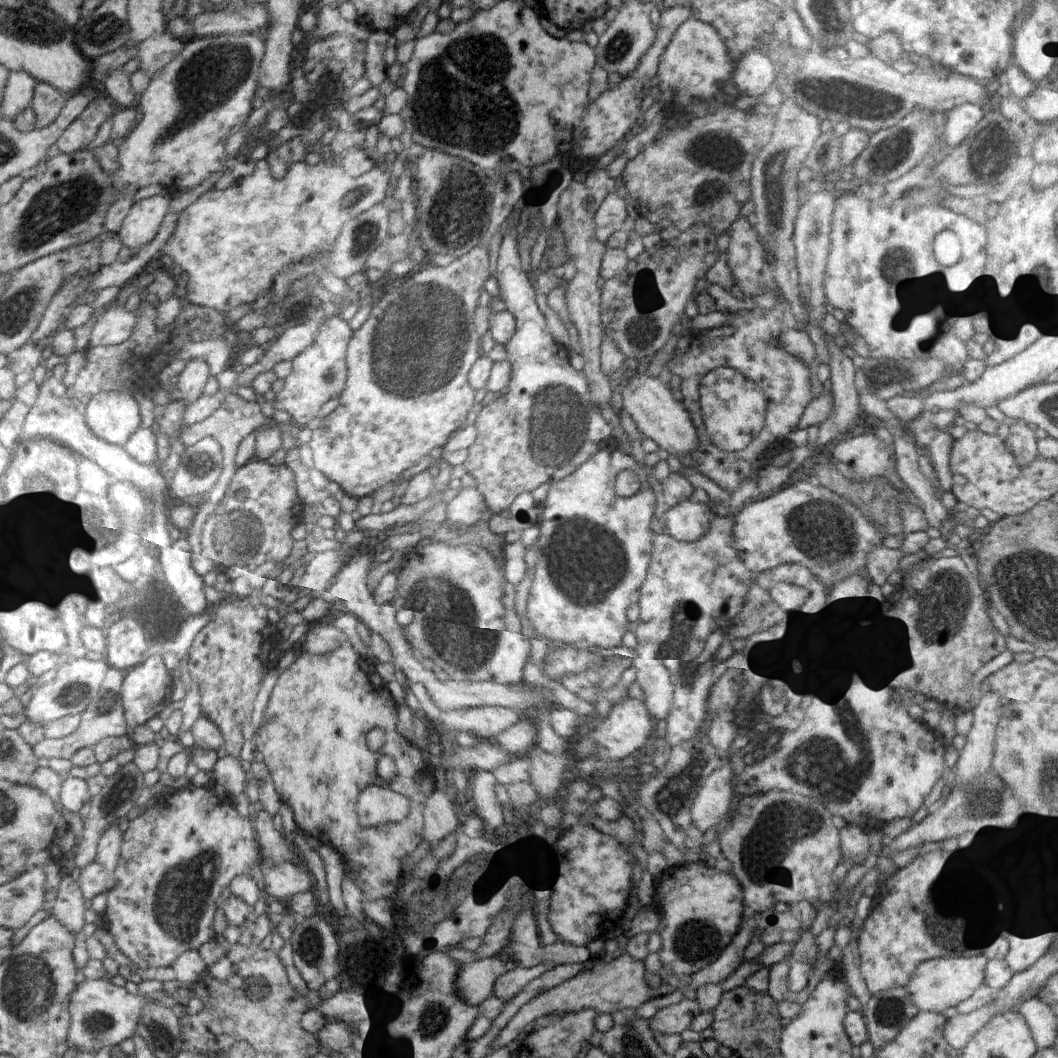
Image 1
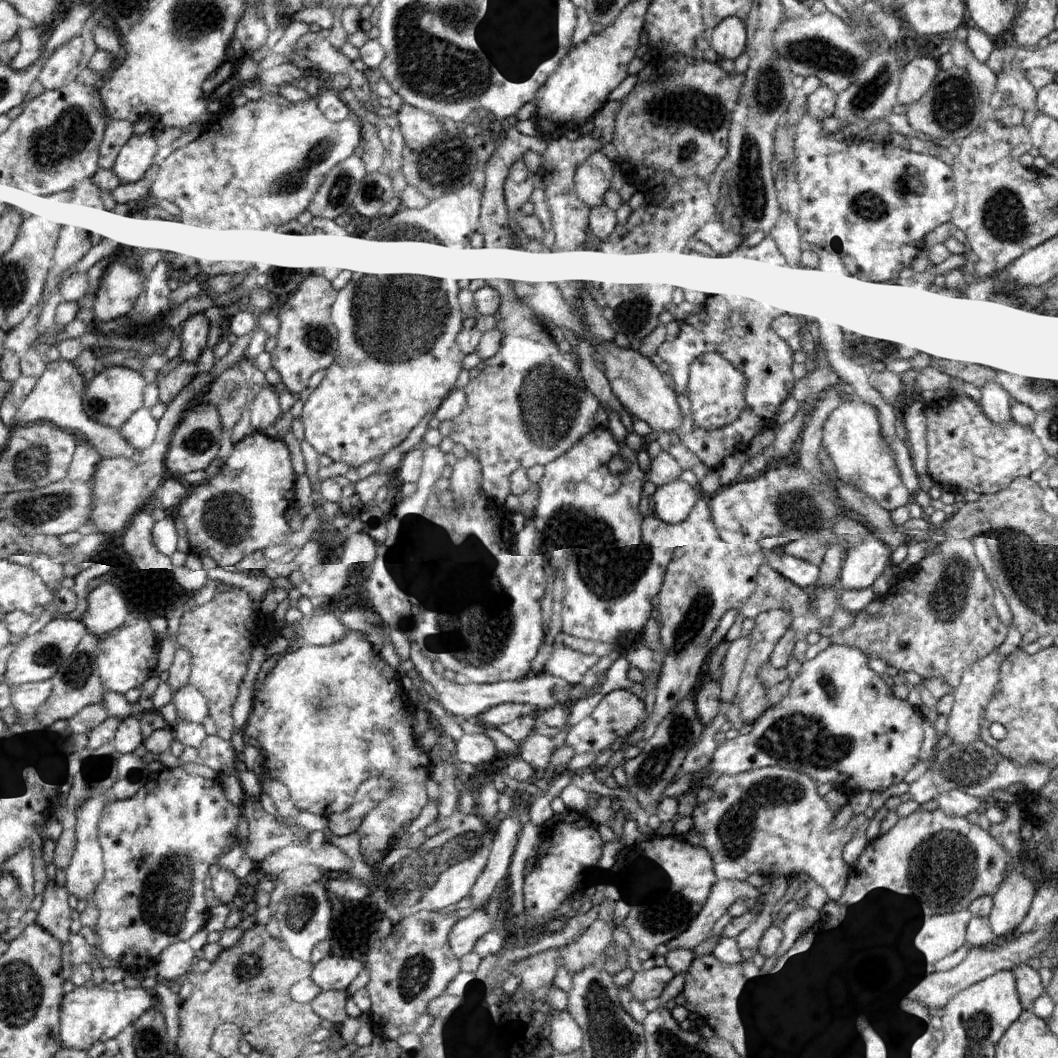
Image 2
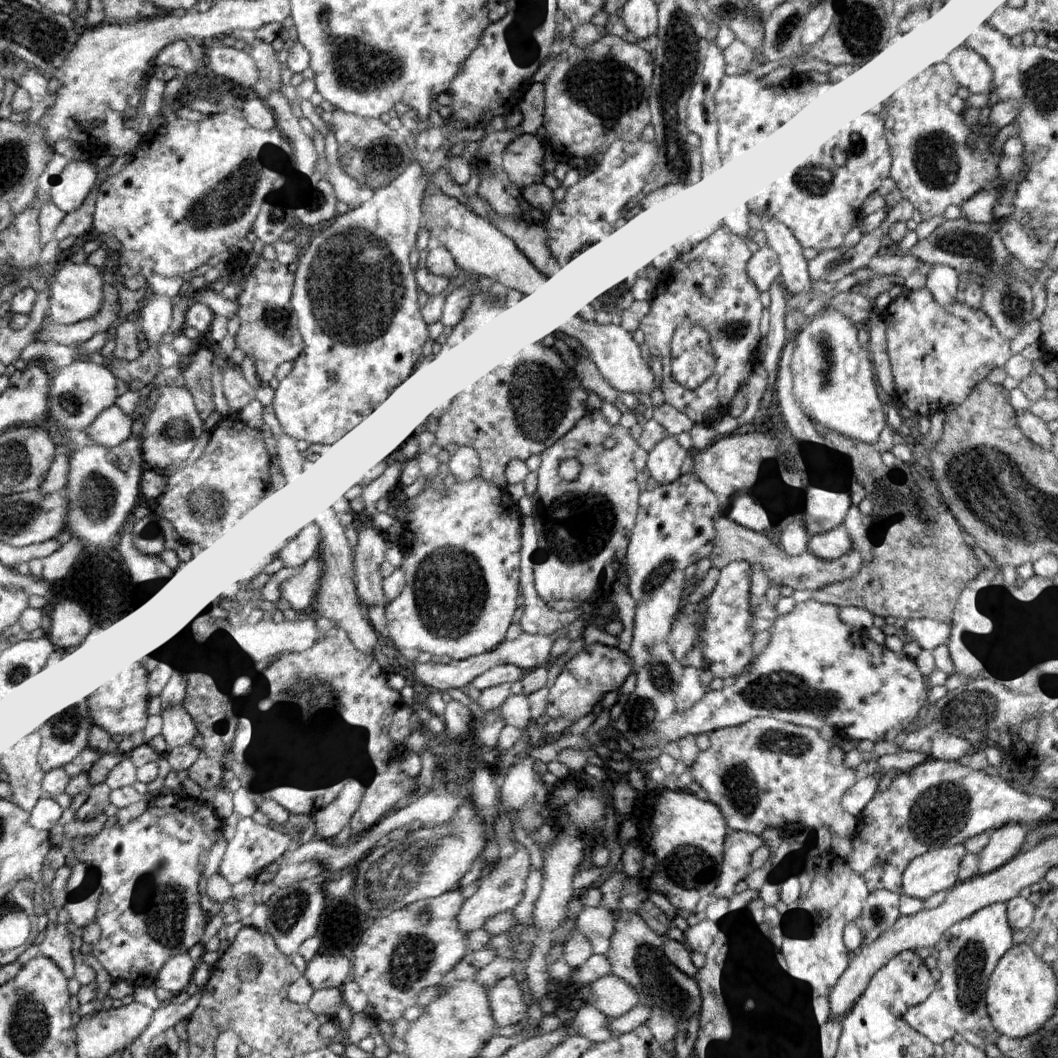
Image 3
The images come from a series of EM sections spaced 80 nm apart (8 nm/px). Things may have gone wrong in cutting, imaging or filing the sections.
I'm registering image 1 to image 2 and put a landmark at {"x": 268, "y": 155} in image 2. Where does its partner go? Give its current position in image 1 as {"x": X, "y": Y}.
{"x": 285, "y": 211}

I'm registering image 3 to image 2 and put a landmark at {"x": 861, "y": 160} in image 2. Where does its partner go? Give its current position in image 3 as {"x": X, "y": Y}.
{"x": 780, "y": 106}

